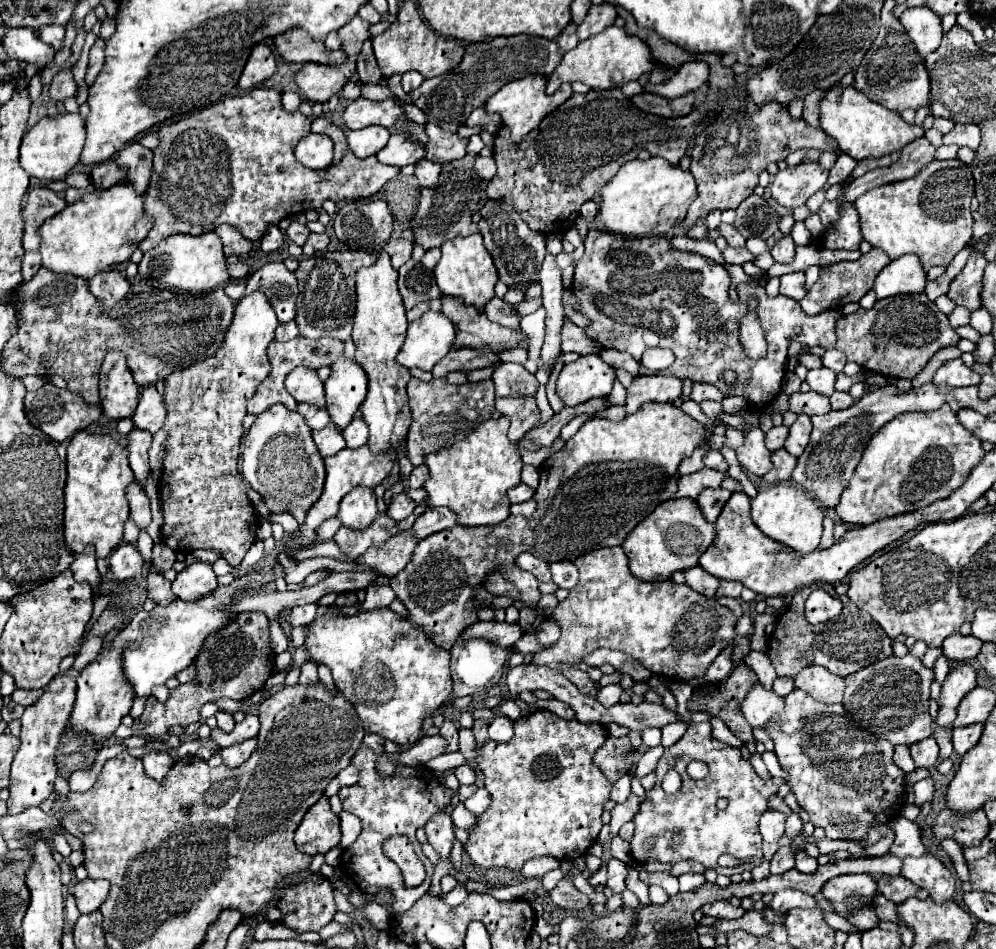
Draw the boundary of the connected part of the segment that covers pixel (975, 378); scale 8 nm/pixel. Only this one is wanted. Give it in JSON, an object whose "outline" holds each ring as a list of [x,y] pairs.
{"outline":[[[960,358],[944,362],[934,376],[934,384],[940,386],[974,386],[980,384],[980,380],[980,374],[968,368]]]}

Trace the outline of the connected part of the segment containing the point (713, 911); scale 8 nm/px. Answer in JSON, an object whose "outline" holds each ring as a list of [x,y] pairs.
{"outline":[[[712,902],[702,906],[704,916],[714,916],[720,920],[730,920],[730,918],[740,918],[744,916],[744,908],[736,908],[730,902]]]}

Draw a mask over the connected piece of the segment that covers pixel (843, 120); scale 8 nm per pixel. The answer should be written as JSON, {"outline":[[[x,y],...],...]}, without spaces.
{"outline":[[[836,84],[824,92],[824,98],[820,100],[820,128],[838,142],[844,154],[850,154],[856,160],[886,156],[894,150],[902,150],[908,142],[924,136],[924,130],[920,126],[906,124],[898,112],[892,112],[882,104],[870,102],[854,86],[842,84]]]}

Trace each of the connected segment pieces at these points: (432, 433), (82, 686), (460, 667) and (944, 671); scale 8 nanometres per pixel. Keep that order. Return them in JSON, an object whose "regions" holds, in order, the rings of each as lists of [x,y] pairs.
{"regions":[[[[412,378],[408,382],[408,398],[410,398],[410,410],[414,422],[410,426],[406,444],[408,444],[408,458],[414,466],[422,466],[428,454],[452,446],[454,442],[462,440],[468,432],[472,432],[476,424],[496,416],[496,408],[494,408],[496,396],[494,396],[492,380],[452,386],[446,378],[438,378],[432,382],[422,382],[418,378]]],[[[112,642],[104,646],[96,660],[92,660],[80,674],[78,674],[78,692],[76,704],[72,710],[70,724],[76,730],[76,738],[62,746],[62,752],[72,754],[78,752],[78,738],[86,738],[86,734],[94,734],[96,740],[112,736],[112,732],[120,726],[122,716],[126,716],[132,708],[132,688],[124,680],[124,668],[120,668],[120,648],[112,648]]],[[[528,636],[528,638],[522,638],[518,644],[510,646],[510,648],[500,648],[484,638],[472,638],[472,640],[458,640],[452,650],[450,650],[450,656],[452,656],[452,664],[450,664],[450,674],[452,674],[452,682],[454,682],[454,690],[452,690],[452,696],[444,702],[444,706],[440,706],[440,712],[446,710],[448,704],[452,704],[456,698],[462,698],[462,696],[472,696],[472,694],[480,694],[492,686],[496,686],[504,674],[504,668],[506,668],[506,660],[510,656],[510,652],[514,650],[528,650],[526,644],[534,640],[534,636]]],[[[942,654],[942,656],[934,662],[935,680],[942,682],[942,680],[948,676],[948,672],[950,672],[950,662],[948,662],[948,658]]]]}

